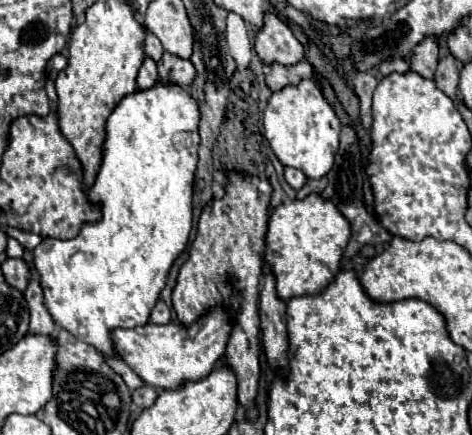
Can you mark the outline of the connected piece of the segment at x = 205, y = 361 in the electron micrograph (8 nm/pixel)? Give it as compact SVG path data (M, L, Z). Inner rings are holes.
M213 306L203 316L199 316L193 324L153 324L147 322L145 326L137 326L131 330L117 328L113 330L113 342L117 354L133 368L133 372L151 386L159 388L175 388L181 386L183 380L201 380L225 356L225 348L233 330L235 312L227 306Z

